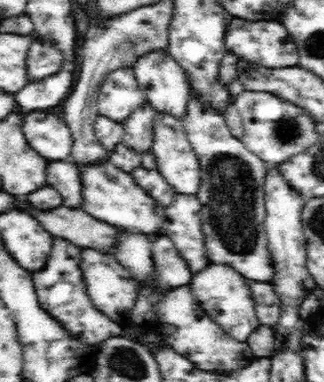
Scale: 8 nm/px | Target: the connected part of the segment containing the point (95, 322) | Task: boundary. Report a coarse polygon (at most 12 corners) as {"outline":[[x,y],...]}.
{"outline":[[54,238],[33,272],[39,306],[95,346],[123,328],[95,309],[81,249]]}

